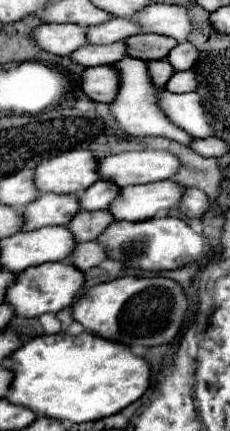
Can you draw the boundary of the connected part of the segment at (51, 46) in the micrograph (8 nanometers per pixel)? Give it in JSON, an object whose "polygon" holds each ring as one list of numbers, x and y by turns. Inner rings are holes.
{"polygon":[[39,24,33,30,31,40,45,52,67,56,87,42,83,40,83,32,85,28,75,24]]}

